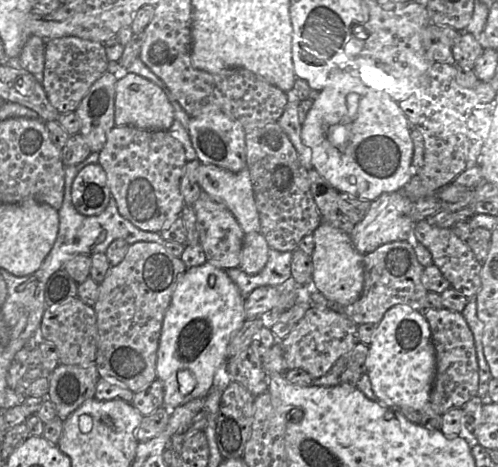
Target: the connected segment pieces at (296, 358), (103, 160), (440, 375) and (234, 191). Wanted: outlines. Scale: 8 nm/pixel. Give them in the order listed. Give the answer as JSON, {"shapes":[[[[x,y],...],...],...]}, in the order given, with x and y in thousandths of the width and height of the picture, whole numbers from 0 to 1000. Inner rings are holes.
{"shapes":[[[[624,655],[590,704],[566,728],[572,788],[608,790],[627,809],[643,809],[663,797],[673,775],[699,760],[719,726],[719,696],[693,675],[663,660]]],[[[231,270],[199,330],[197,349],[213,370],[237,452],[269,484],[297,497],[323,497],[363,463],[369,426],[361,388],[376,343],[367,310],[339,278]]],[[[863,662],[851,668],[876,756],[876,805],[863,844],[863,861],[890,889],[908,874],[928,874],[958,846],[962,829],[962,782],[952,719],[924,668],[902,662]]],[[[404,349],[398,388],[408,409],[464,452],[492,501],[522,497],[522,469],[498,360],[468,370],[428,351]]]]}

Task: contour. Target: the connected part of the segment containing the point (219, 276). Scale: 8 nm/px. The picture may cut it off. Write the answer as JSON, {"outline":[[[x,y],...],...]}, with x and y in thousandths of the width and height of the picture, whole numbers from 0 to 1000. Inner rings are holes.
{"outline":[[[420,561],[373,578],[331,668],[315,752],[313,797],[329,827],[327,872],[353,874],[418,846],[436,790],[454,777],[458,737],[496,685],[492,638],[454,580]]]}

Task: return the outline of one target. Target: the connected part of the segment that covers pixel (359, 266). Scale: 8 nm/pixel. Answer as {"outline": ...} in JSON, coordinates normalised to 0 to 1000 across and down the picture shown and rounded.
{"outline":[[[647,475],[629,503],[633,512],[627,546],[629,617],[657,640],[683,653],[703,653],[715,647],[731,615],[731,546],[713,533],[701,501],[661,478]]]}

